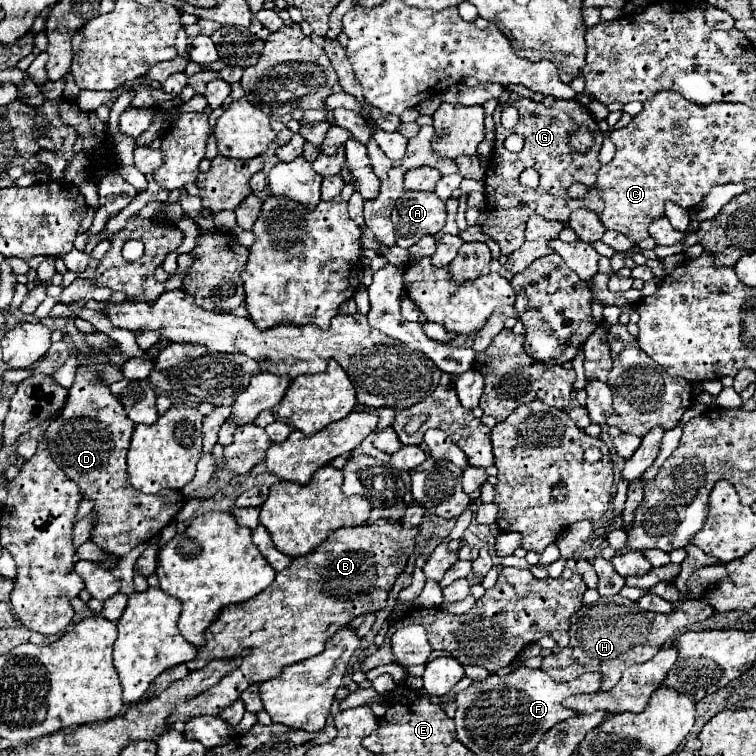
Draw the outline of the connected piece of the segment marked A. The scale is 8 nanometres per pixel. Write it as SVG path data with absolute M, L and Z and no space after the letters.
M404 192L392 210L396 244L410 248L426 234L436 234L446 222L446 202L436 192Z

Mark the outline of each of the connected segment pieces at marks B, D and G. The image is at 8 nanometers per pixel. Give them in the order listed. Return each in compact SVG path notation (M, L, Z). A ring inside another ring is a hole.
M380 520L368 526L344 526L342 530L332 532L312 554L294 558L288 568L276 574L276 580L264 592L248 602L226 606L220 618L206 630L206 644L198 648L198 658L160 674L154 680L150 694L168 688L172 680L180 680L190 672L204 668L214 658L234 658L244 648L250 648L250 654L234 672L212 686L212 690L184 702L182 710L174 710L168 722L188 722L202 714L218 716L226 706L238 700L250 684L278 678L288 664L320 654L326 640L348 626L352 618L382 610L390 588L398 574L404 572L406 562L414 552L414 538L418 532L420 528L404 528L400 522L392 520Z
M94 362L78 368L68 400L58 418L50 422L44 436L48 438L52 458L56 458L58 466L64 468L80 490L84 490L82 496L94 500L98 524L92 530L90 540L104 552L126 556L132 548L154 538L166 524L170 524L184 506L186 496L176 490L164 490L154 496L132 490L126 474L126 452L136 424L128 420L124 406L110 394L106 382L98 380L98 370L100 366Z
M510 92L510 100L498 104L492 116L494 116L498 132L496 132L496 144L490 154L490 164L488 164L486 180L484 180L486 222L482 224L482 232L490 240L500 244L504 256L510 256L524 242L524 226L532 214L540 214L548 220L560 220L566 224L570 220L570 214L578 208L586 208L596 214L600 214L600 210L604 210L604 202L596 190L596 174L602 166L598 160L598 152L600 152L604 136L598 128L598 122L594 120L594 116L590 114L590 110L586 106L582 106L576 100L556 100L550 108L546 108L540 102L534 102L530 98ZM504 106L514 106L520 112L520 120L512 130L502 128L502 124L500 124L500 110L504 110ZM580 124L586 124L596 138L590 154L576 154L576 152L572 154L572 150L568 146L570 130ZM512 132L524 134L524 148L520 152L510 152L502 146L506 136L510 136ZM526 168L534 168L540 174L538 188L534 188L534 190L526 188L518 182L520 174ZM574 182L582 182L584 186L588 186L588 194L580 200L568 196L568 188Z

